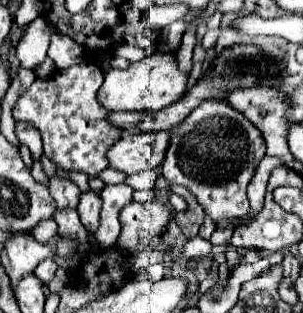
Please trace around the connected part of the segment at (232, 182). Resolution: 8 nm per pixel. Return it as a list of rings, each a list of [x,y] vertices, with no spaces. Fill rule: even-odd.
[[[206,100],[174,130],[164,164],[168,164],[168,178],[186,186],[204,206],[206,216],[240,218],[250,212],[246,196],[250,178],[240,176],[242,172],[250,176],[264,154],[264,138],[242,112],[218,100]]]

